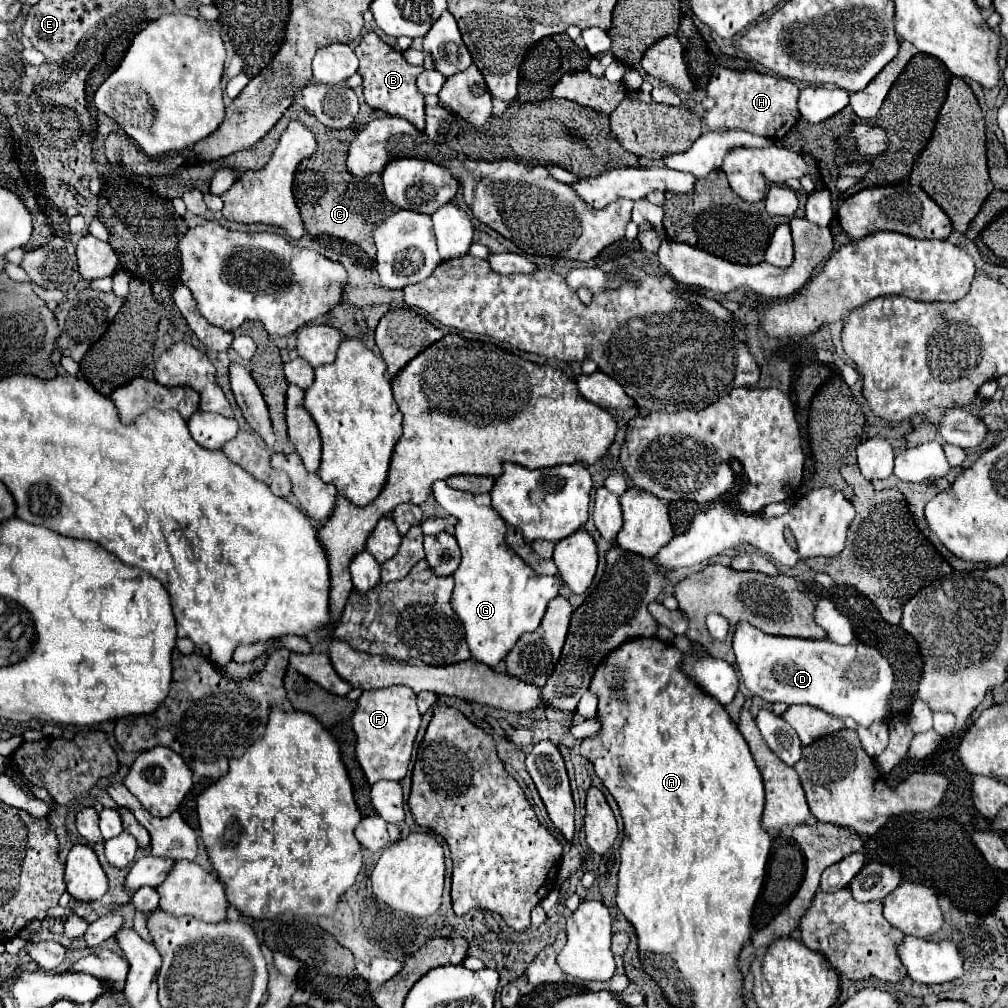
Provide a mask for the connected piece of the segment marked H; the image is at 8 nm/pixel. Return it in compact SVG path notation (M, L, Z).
M716 67L706 93L716 101L716 107L704 113L704 123L710 131L742 129L768 139L782 139L800 117L800 89L796 83L782 77L772 77L758 71L734 71L726 67Z

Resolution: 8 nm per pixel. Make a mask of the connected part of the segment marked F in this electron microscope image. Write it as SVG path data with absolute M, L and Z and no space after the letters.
M396 685L362 693L352 715L352 729L356 733L356 759L370 785L380 779L400 781L406 775L420 721L422 717L416 709L416 693L408 687Z

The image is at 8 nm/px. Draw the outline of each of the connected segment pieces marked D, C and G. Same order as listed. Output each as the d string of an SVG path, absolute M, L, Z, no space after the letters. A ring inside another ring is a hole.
M740 623L734 633L734 653L744 685L768 703L812 705L838 719L852 717L870 727L888 713L894 673L882 653L864 643L836 645L830 639L798 639L766 635L750 623Z
M316 123L316 153L306 159L304 165L298 165L294 175L294 197L300 209L304 227L310 235L332 235L346 239L364 249L370 257L376 255L372 231L386 217L390 217L398 207L394 207L382 187L382 177L378 173L366 177L354 177L346 169L348 145L356 137L356 129L326 129Z
M436 481L432 485L432 495L434 499L454 517L458 517L458 525L456 525L456 539L458 545L462 549L462 563L460 567L454 571L454 593L452 593L452 609L458 615L458 619L464 625L466 631L466 643L470 647L470 653L476 661L488 665L490 669L494 669L514 647L514 643L520 639L522 633L528 631L536 631L544 611L548 607L548 601L552 597L558 595L558 589L562 585L560 577L546 577L546 575L538 575L534 573L534 569L530 569L508 545L506 545L506 525L502 521L502 517L486 505L478 505L472 493L464 493L458 489L448 487L444 481Z

